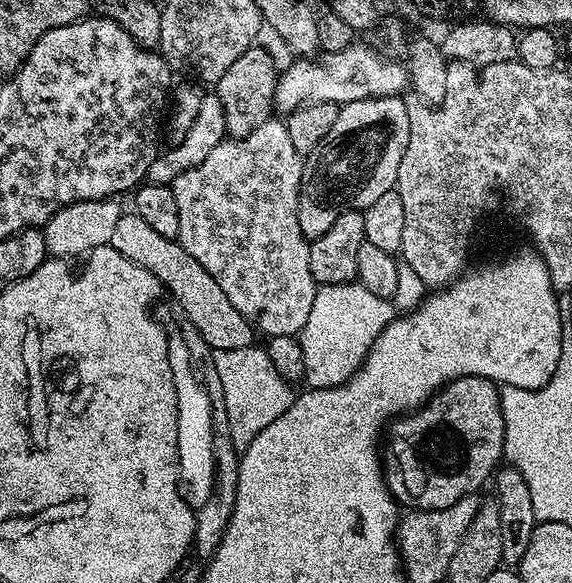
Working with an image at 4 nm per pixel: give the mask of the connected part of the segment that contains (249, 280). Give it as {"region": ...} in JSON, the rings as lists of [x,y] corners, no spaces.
{"region":[[[272,120],[261,124],[261,128],[249,132],[249,136],[231,138],[217,144],[217,148],[213,148],[213,152],[209,152],[209,156],[205,156],[205,160],[201,160],[201,164],[181,172],[181,176],[177,176],[170,185],[173,196],[177,196],[177,216],[181,220],[177,241],[205,268],[206,272],[209,272],[209,275],[213,276],[214,280],[217,280],[218,284],[221,284],[222,291],[229,296],[230,303],[237,308],[241,316],[250,322],[260,335],[265,334],[264,336],[272,338],[298,335],[299,331],[303,329],[305,320],[309,320],[309,308],[313,308],[313,296],[317,289],[313,272],[309,272],[311,243],[301,232],[299,223],[299,187],[303,185],[304,161],[304,155],[299,154],[297,148],[293,148],[293,143],[289,140],[286,121]]]}

